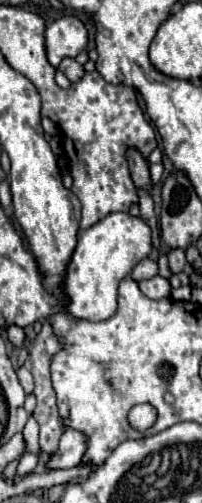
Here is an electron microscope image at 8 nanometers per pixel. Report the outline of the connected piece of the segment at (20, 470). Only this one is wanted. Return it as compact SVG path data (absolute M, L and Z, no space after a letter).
M25 454L21 460L19 460L19 466L17 466L17 474L19 476L27 476L27 474L31 474L33 470L35 470L35 466L37 466L37 454Z

